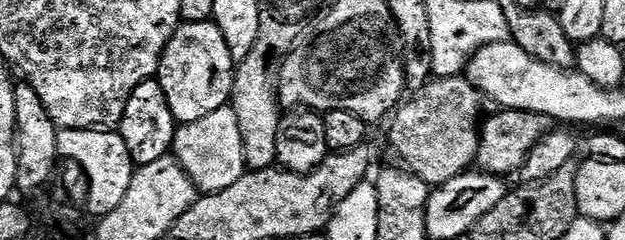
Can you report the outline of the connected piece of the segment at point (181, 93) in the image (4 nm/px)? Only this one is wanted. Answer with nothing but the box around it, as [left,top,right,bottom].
[155,21,234,124]

